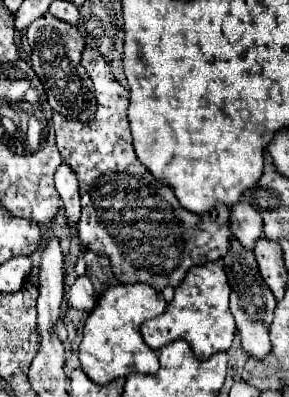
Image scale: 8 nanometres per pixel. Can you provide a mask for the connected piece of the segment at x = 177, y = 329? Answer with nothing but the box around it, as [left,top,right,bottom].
[141,262,235,360]

